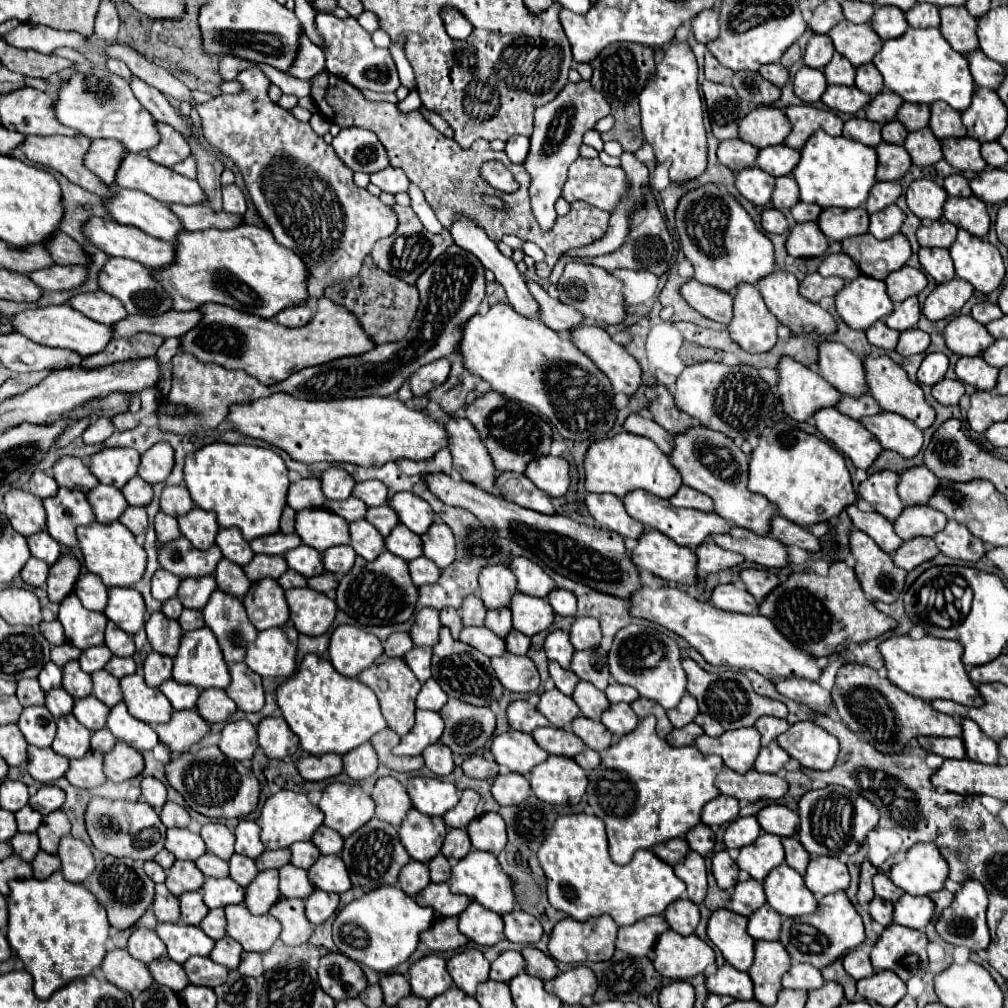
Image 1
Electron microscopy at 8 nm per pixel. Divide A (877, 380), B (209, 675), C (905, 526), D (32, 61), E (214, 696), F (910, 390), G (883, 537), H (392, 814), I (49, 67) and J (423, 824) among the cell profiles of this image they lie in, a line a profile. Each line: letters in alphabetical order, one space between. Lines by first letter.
A F
B
C
D I
E
G
H
J

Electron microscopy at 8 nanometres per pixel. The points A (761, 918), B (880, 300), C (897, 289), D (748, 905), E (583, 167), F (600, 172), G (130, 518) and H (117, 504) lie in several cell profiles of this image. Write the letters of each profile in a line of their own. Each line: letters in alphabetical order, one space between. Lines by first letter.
A
B
C
D
E F
G
H

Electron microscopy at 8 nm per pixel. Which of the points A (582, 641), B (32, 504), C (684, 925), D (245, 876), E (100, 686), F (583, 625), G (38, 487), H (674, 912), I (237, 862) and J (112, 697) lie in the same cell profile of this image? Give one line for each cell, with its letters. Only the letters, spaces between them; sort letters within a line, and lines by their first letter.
A F
B
C H
D I
E J
G

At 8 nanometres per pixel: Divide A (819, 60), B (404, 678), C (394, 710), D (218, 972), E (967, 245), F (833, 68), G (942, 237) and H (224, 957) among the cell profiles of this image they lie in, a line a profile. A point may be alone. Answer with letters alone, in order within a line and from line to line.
A
B C
D
E
F
G
H

